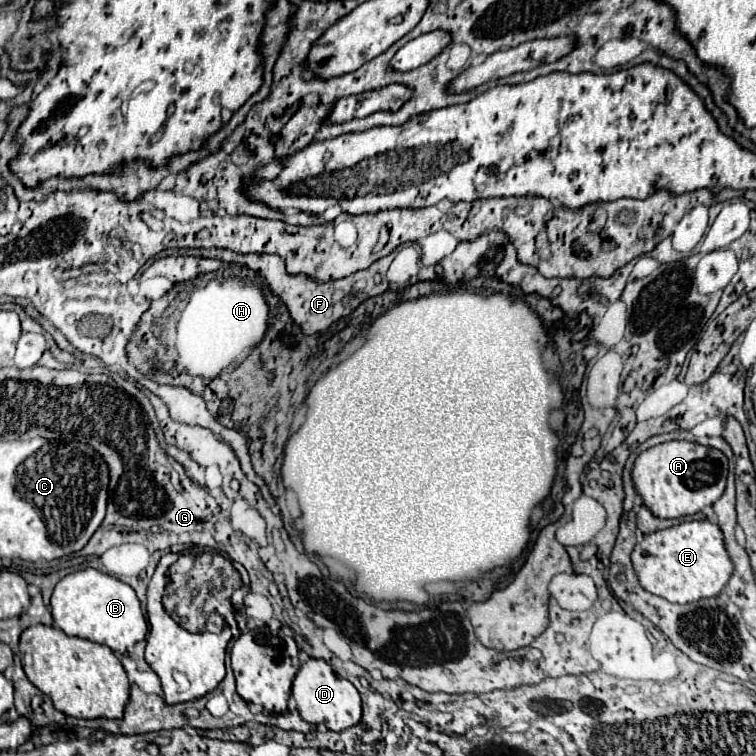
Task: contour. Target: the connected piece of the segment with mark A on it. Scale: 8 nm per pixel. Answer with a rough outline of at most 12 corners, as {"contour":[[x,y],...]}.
{"contour":[[692,441],[638,455],[634,487],[660,519],[694,515],[726,487],[728,459]]}

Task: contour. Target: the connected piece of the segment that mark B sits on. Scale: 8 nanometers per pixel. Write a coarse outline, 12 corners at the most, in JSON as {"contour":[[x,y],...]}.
{"contour":[[90,567],[50,599],[66,635],[134,647],[148,625],[134,589]]}

